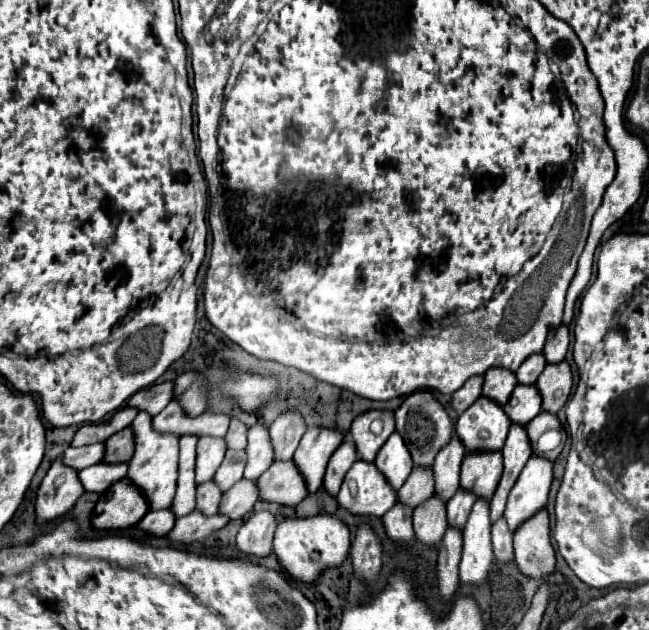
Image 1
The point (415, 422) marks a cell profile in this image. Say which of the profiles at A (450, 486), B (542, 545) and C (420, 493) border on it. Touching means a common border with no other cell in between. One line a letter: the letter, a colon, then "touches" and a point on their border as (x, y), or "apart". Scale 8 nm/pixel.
A: touches (440, 450)
B: apart
C: touches (422, 467)

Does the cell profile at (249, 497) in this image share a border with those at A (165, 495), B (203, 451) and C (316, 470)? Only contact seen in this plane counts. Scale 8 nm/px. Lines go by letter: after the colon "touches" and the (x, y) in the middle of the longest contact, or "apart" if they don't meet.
A: apart
B: apart
C: apart

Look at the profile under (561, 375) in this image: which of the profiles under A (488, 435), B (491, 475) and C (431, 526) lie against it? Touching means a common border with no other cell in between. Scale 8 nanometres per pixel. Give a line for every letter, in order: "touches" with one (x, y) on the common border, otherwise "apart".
A: apart
B: apart
C: apart

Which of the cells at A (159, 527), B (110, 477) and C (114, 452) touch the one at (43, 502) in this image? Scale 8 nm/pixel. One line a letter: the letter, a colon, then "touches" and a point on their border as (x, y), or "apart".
A: apart
B: touches (80, 482)
C: apart

